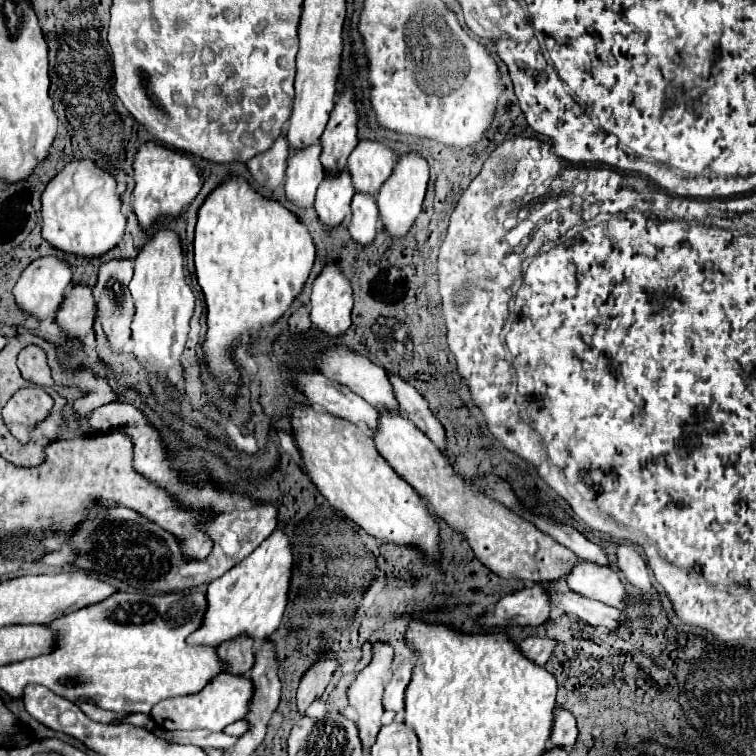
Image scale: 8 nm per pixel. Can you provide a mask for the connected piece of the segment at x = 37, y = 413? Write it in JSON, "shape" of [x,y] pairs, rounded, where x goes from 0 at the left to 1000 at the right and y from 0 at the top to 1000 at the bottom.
{"shape":[[[54,512],[25,515],[4,538],[4,557],[12,562],[12,567],[25,567],[25,578],[36,583],[38,565],[54,557],[57,549],[65,546],[67,536],[67,525],[60,522]]]}

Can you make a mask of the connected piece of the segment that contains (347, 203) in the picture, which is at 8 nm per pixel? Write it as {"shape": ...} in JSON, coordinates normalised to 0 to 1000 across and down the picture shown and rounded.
{"shape":[[[451,226],[451,231],[433,231],[422,245],[417,263],[417,279],[422,284],[422,292],[433,300],[451,298],[456,287],[464,284],[467,258],[470,253],[464,247],[459,226]]]}

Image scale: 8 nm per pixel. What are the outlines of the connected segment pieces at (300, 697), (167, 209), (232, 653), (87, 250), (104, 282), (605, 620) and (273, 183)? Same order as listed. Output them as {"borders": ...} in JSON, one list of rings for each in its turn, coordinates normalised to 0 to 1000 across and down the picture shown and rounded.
{"borders":[[[[430,869],[430,872],[422,872],[403,890],[403,896],[398,898],[398,906],[393,911],[393,938],[396,938],[396,943],[403,943],[406,935],[430,917],[433,906],[440,898],[443,885],[446,885],[446,874]]],[[[197,187],[184,194],[179,216],[179,253],[176,253],[176,279],[181,284],[181,292],[189,306],[202,300],[210,290],[221,287],[239,287],[247,274],[258,266],[269,247],[269,234],[261,218],[242,202],[226,200],[205,187]]],[[[308,845],[287,856],[287,869],[295,880],[295,888],[303,893],[329,893],[335,882],[335,848],[332,845]]],[[[120,213],[86,218],[54,261],[57,316],[83,335],[115,343],[134,340],[152,329],[160,321],[165,303],[165,284],[160,282],[160,266],[152,255],[152,245],[152,237]]],[[[144,345],[131,356],[131,366],[126,374],[126,393],[128,393],[128,409],[134,414],[134,430],[142,443],[144,462],[152,467],[160,467],[171,459],[171,446],[173,446],[173,422],[176,422],[176,401],[173,401],[173,388],[168,385],[168,377],[176,366],[176,345]]],[[[734,766],[734,769],[716,769],[710,771],[724,787],[726,798],[734,806],[742,806],[747,813],[766,819],[779,827],[795,827],[800,832],[813,832],[819,821],[824,819],[824,811],[813,803],[806,803],[795,795],[779,792],[774,787],[766,787],[763,782],[753,779],[747,766]]],[[[372,179],[361,189],[358,197],[353,197],[348,205],[340,205],[337,210],[327,213],[327,221],[329,221],[329,229],[332,229],[335,239],[345,250],[351,250],[353,255],[366,250],[377,239],[380,205],[382,205],[382,194],[380,194],[377,181]]]]}

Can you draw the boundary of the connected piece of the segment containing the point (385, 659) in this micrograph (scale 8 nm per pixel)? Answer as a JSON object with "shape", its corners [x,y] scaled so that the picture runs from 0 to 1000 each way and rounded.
{"shape":[[[499,853],[493,874],[488,882],[483,882],[475,896],[464,903],[459,922],[462,933],[470,935],[475,951],[475,978],[480,983],[480,991],[488,991],[499,970],[504,967],[504,946],[507,946],[507,898],[515,890],[515,880],[520,872],[520,858],[515,853]]]}

